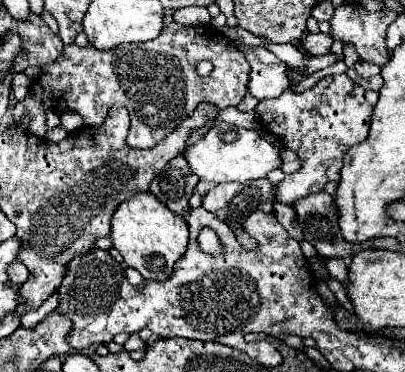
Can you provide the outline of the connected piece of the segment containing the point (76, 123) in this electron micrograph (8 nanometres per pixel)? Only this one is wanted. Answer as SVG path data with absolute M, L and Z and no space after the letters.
M65 111L60 114L60 122L61 125L68 131L72 132L73 130L77 130L84 124L84 120L76 112Z

